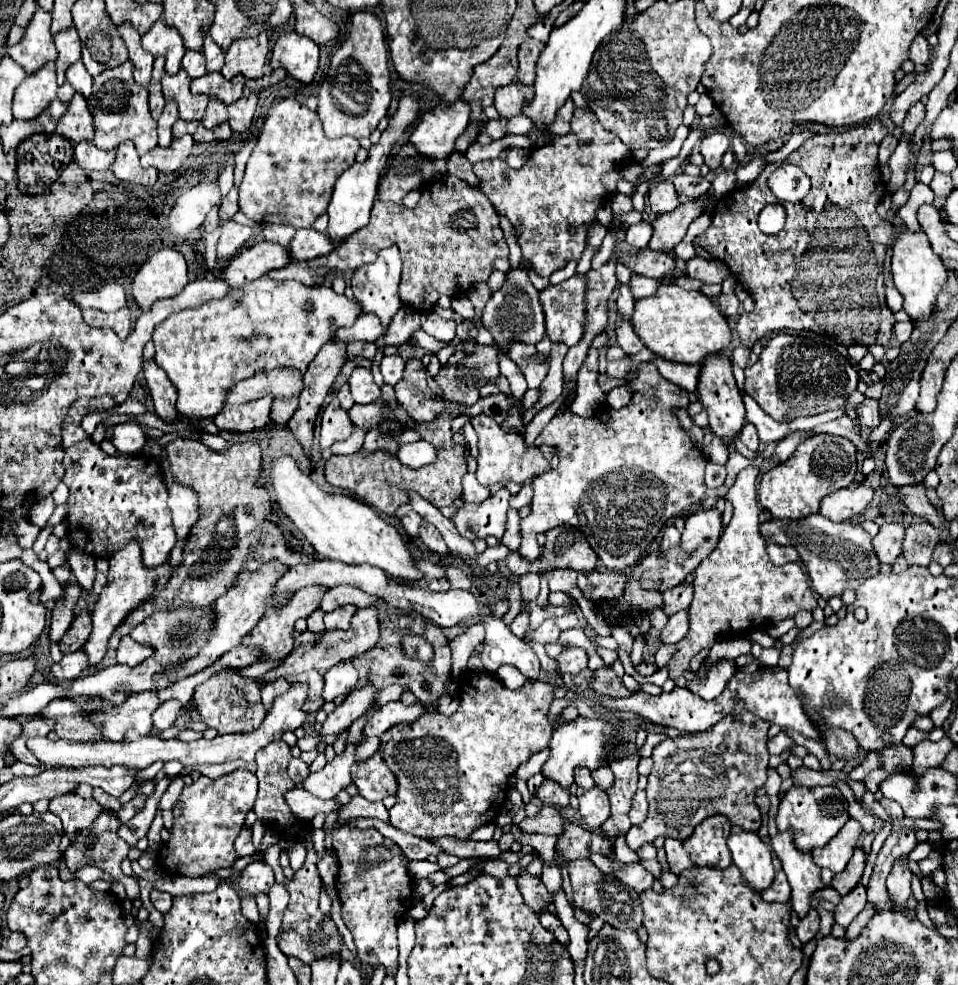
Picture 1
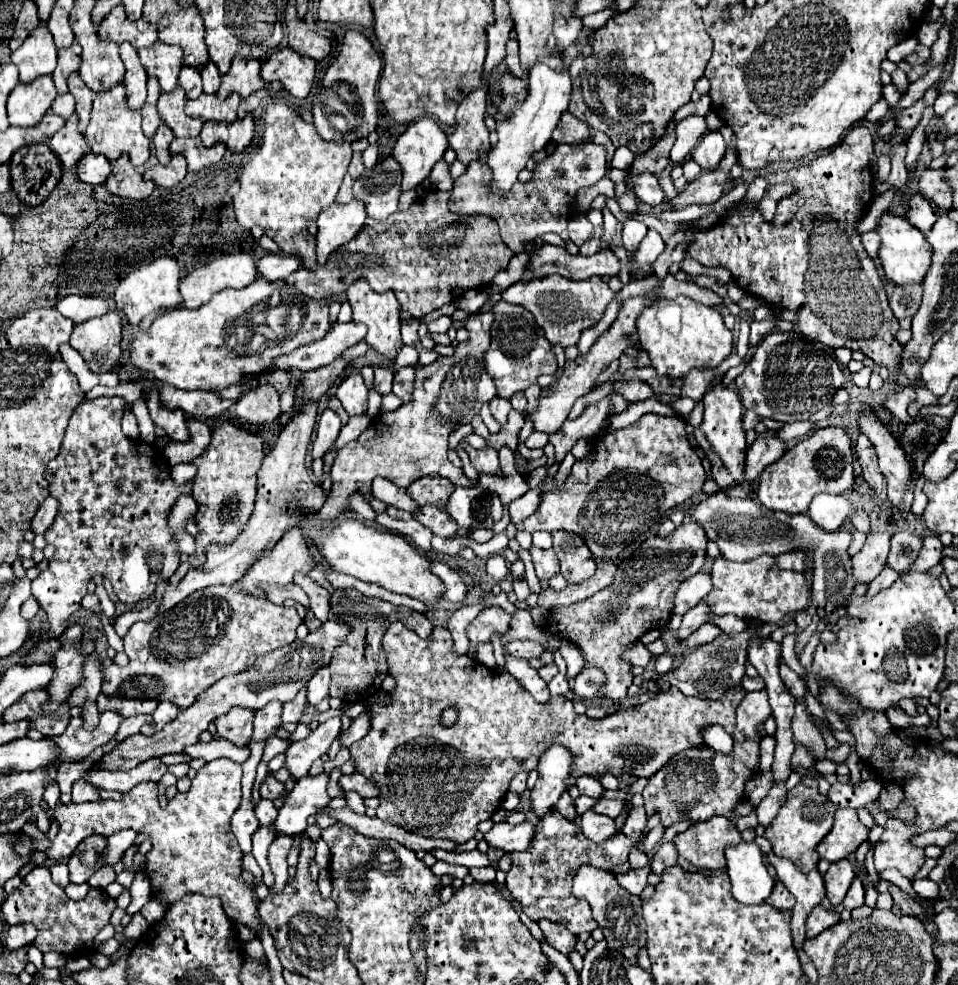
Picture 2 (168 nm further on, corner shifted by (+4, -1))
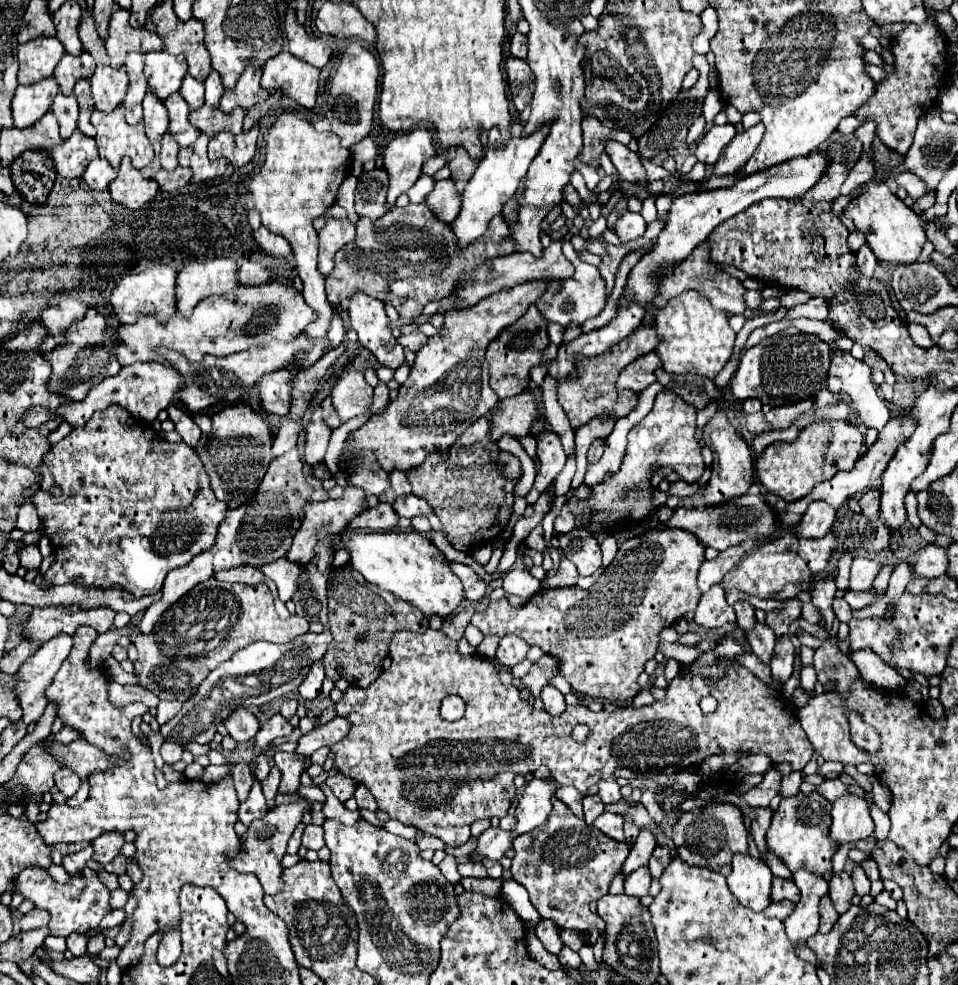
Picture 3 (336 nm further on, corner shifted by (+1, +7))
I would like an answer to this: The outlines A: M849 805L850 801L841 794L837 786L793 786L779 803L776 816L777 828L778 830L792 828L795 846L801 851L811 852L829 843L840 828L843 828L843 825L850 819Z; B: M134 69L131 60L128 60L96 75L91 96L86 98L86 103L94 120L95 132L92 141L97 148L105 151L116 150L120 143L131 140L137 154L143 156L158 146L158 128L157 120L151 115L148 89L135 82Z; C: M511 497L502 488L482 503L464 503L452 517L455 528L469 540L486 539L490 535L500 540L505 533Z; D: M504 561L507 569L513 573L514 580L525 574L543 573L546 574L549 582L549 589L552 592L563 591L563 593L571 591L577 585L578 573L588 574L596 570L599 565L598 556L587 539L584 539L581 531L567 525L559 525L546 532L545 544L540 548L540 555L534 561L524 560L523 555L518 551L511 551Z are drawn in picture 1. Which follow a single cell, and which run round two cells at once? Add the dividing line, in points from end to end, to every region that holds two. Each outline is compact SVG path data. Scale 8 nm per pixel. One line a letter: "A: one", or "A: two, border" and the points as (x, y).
A: one
B: one
C: one
D: two, border (578, 572), (573, 568), (553, 568), (545, 573)

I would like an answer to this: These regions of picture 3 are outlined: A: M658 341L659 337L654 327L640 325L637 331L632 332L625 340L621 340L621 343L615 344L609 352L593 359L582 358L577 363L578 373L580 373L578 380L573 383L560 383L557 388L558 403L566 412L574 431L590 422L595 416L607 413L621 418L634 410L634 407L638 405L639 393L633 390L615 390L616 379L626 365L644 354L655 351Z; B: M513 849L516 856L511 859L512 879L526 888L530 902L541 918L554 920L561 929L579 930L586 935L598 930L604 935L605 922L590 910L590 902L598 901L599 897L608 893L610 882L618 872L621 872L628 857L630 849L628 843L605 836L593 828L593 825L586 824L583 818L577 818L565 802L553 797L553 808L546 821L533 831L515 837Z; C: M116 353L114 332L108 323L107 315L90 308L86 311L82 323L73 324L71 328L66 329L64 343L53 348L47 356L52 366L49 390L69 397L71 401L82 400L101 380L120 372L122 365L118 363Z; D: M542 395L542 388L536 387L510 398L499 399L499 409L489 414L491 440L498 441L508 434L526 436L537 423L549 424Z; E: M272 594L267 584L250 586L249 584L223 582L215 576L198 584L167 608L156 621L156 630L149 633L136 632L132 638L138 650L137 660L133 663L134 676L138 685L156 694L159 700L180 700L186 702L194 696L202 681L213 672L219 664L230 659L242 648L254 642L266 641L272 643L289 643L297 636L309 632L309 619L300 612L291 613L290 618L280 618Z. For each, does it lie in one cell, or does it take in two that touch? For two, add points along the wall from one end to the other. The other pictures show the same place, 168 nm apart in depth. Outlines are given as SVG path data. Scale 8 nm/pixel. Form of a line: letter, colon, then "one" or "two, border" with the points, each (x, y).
A: one
B: one
C: one
D: one
E: one

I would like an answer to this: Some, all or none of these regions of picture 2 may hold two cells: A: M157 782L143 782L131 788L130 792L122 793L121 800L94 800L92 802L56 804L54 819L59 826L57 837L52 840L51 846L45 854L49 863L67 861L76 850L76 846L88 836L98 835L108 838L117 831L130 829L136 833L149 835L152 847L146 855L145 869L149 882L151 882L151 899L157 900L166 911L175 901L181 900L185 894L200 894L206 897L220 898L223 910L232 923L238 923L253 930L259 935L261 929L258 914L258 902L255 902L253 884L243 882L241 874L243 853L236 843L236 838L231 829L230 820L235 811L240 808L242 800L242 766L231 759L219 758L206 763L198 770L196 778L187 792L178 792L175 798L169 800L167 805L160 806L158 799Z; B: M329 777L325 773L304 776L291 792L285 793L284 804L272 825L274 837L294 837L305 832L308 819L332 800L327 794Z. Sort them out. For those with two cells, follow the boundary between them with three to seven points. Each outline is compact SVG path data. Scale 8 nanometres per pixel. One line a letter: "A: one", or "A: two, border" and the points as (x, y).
A: one
B: one

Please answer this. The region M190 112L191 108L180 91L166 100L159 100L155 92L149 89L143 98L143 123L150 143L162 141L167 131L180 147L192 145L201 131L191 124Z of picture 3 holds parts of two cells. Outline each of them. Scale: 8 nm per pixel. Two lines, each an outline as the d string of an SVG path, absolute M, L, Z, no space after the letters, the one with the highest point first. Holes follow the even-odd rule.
M151 89L143 98L143 123L150 143L162 141L169 127L167 108Z
M180 91L171 94L166 100L163 100L163 102L169 116L167 132L170 132L174 137L174 141L176 141L180 147L192 145L192 143L198 139L201 131L191 124L189 119L191 108L188 106L186 100L183 100Z

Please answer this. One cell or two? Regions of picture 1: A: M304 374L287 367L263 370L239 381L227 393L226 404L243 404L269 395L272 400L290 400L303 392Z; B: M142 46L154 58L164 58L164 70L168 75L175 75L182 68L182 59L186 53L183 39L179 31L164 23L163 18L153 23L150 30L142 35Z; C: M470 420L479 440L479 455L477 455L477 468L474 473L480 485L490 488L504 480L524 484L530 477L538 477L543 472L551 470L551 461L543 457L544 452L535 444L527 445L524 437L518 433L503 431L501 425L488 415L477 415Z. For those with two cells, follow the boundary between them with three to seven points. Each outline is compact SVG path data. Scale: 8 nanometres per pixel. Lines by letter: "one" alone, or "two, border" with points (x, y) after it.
A: one
B: one
C: one

